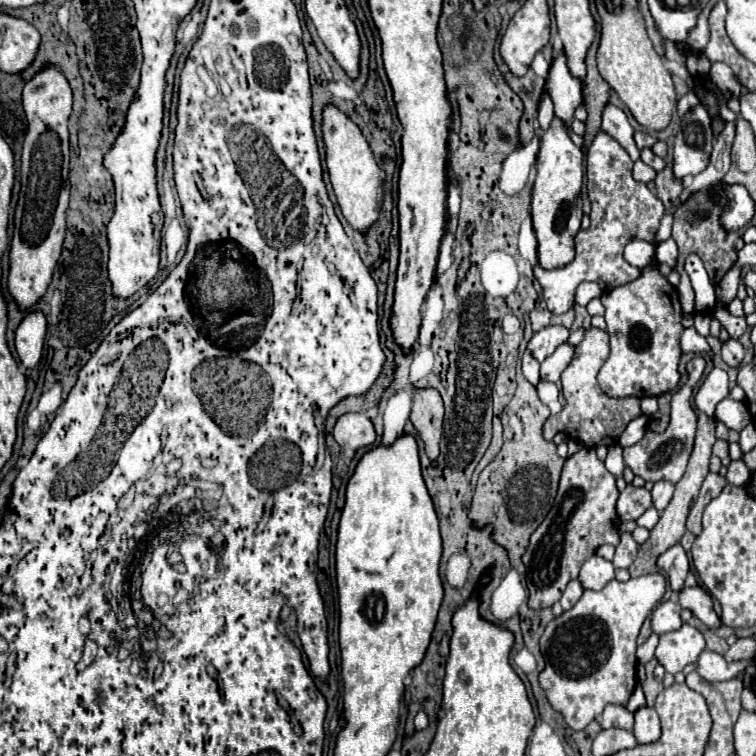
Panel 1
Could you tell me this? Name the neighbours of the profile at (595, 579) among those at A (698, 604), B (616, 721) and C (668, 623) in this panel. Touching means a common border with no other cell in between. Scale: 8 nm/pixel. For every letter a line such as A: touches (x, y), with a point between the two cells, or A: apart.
A: apart
B: apart
C: apart

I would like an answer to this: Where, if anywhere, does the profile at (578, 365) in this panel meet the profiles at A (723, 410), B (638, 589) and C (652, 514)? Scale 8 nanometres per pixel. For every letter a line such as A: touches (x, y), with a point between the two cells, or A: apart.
A: apart
B: apart
C: apart

